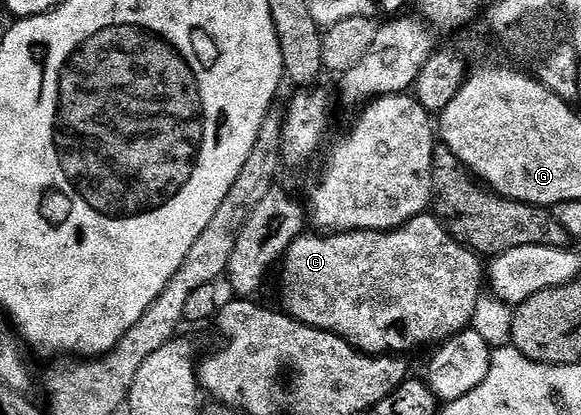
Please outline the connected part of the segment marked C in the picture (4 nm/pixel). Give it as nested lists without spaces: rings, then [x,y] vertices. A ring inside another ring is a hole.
[[[433,214],[412,216],[394,228],[397,228],[394,232],[385,232],[389,230],[337,230],[332,234],[317,234],[321,236],[308,236],[308,234],[296,236],[289,243],[289,249],[279,264],[282,304],[280,307],[300,324],[334,332],[337,336],[342,336],[348,344],[353,344],[361,351],[370,354],[409,354],[416,344],[421,344],[424,340],[438,339],[437,341],[440,341],[442,338],[448,338],[468,329],[472,322],[472,314],[475,312],[476,300],[483,294],[483,288],[481,288],[481,280],[483,284],[482,257],[469,245],[458,240]]]

